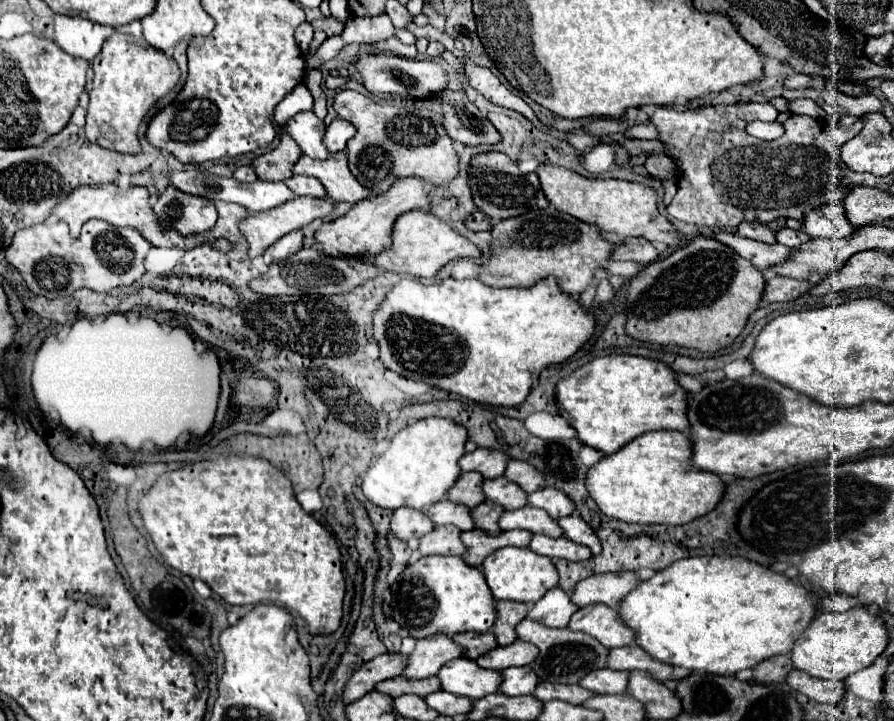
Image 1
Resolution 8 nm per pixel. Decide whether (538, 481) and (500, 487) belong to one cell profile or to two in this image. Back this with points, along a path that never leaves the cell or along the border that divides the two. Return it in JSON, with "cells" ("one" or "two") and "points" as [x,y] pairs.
{"cells":"two","points":[[503,476],[506,480],[518,484],[527,493]]}

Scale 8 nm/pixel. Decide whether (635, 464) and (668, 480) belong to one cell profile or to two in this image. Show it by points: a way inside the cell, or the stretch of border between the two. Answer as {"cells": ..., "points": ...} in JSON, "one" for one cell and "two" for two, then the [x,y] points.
{"cells":"one","points":[[655,466]]}

